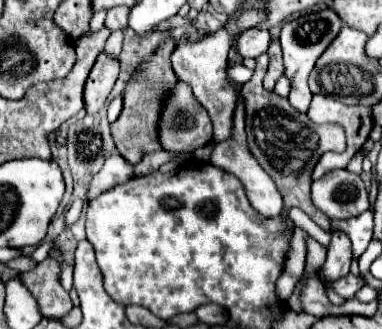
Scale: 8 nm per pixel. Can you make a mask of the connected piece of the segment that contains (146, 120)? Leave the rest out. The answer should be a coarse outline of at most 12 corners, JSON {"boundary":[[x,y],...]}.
{"boundary":[[172,40],[138,66],[110,126],[130,164],[160,150],[156,116],[176,82]]}

